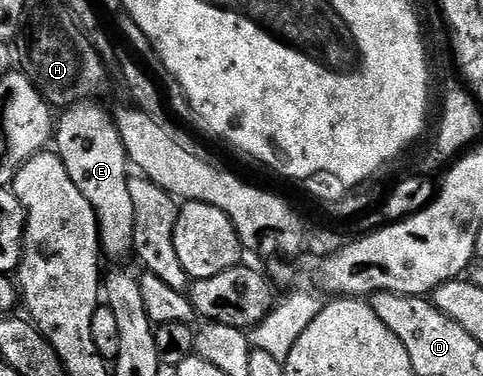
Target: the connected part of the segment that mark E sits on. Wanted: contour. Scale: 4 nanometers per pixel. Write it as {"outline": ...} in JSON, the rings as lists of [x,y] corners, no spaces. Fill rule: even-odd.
{"outline":[[[95,103],[69,106],[52,129],[52,145],[62,161],[68,179],[87,200],[96,222],[96,241],[110,257],[131,256],[134,235],[134,208],[128,195],[128,162],[122,141],[107,115]]]}

